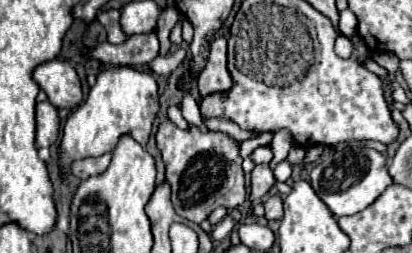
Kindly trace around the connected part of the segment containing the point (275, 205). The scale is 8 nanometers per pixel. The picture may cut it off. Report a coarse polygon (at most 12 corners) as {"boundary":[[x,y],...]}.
{"boundary":[[272,195],[264,201],[266,219],[282,219],[282,199]]}

